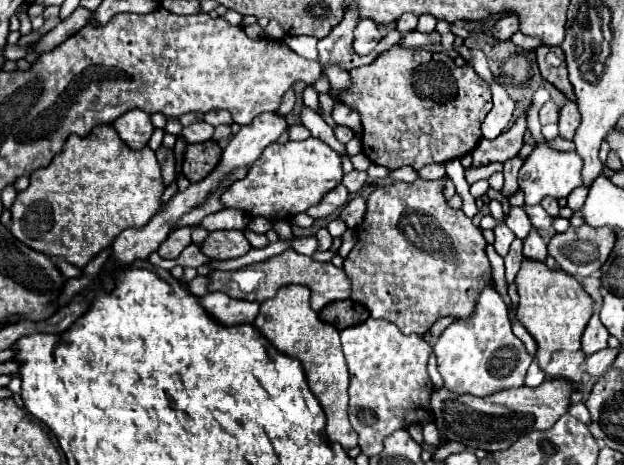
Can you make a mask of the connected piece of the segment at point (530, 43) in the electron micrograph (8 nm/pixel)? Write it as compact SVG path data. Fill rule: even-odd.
M520 31L514 33L512 41L516 41L516 45L520 45L522 49L530 49L530 51L534 51L534 49L538 49L538 47L544 45L544 41L540 41L538 37L528 37L528 35L520 33Z

